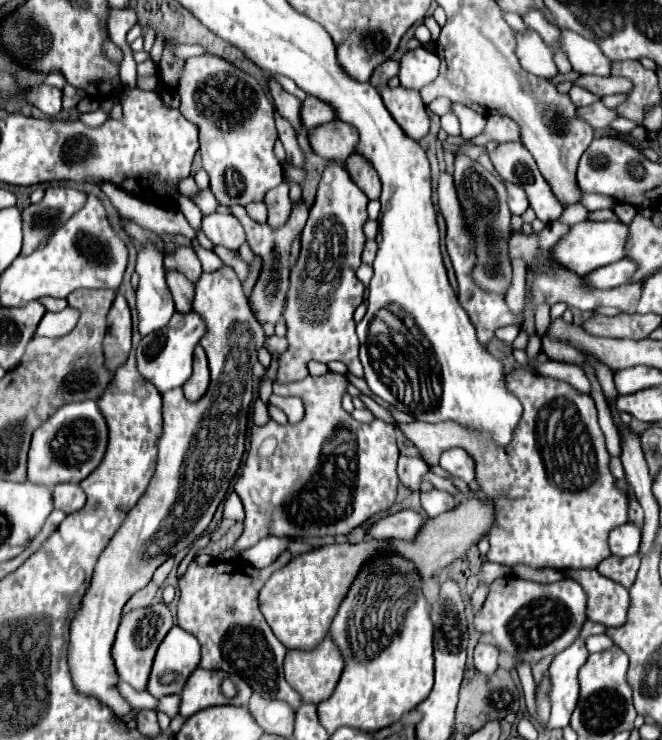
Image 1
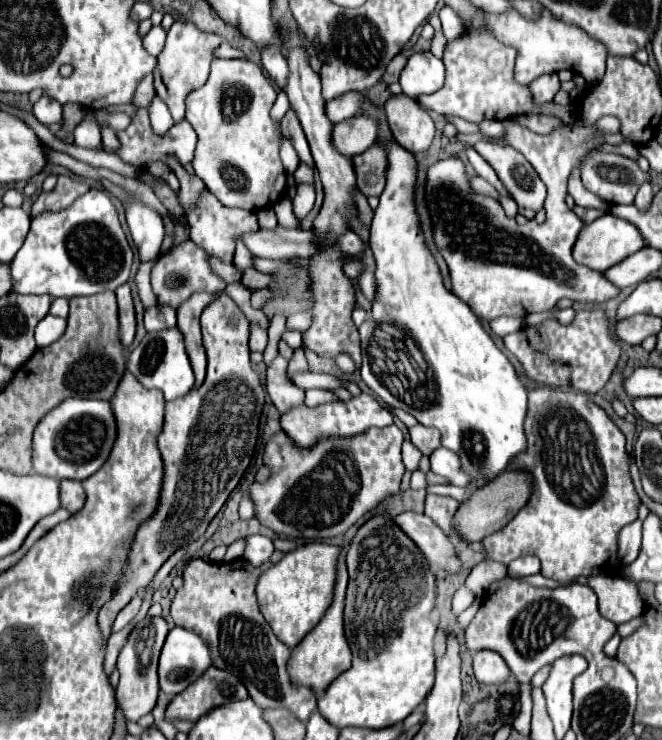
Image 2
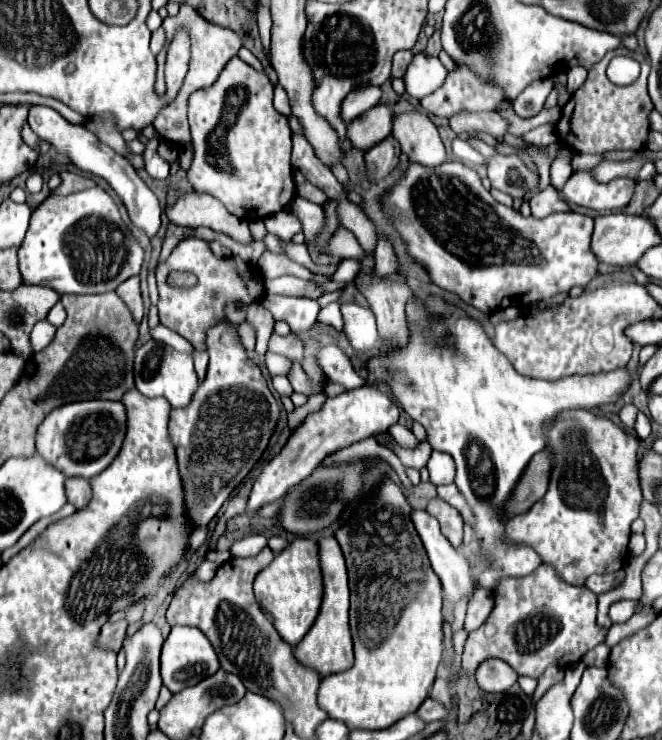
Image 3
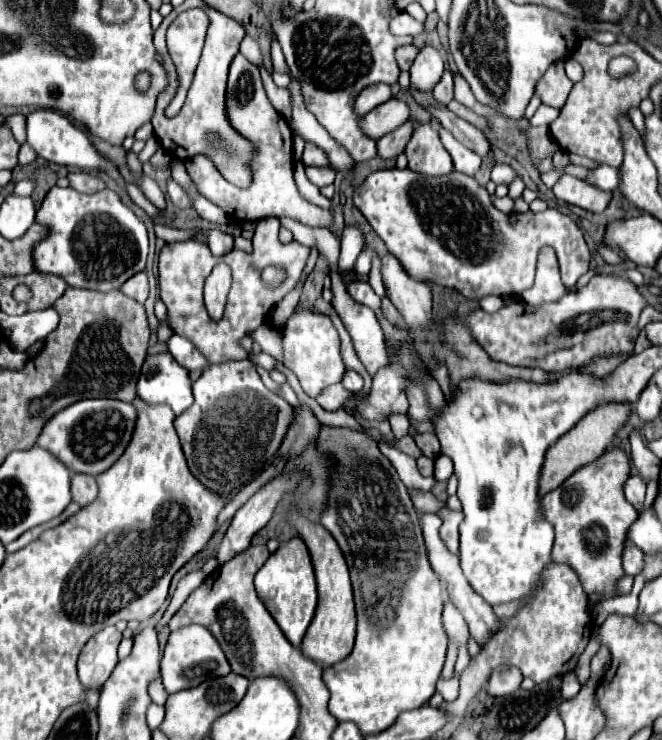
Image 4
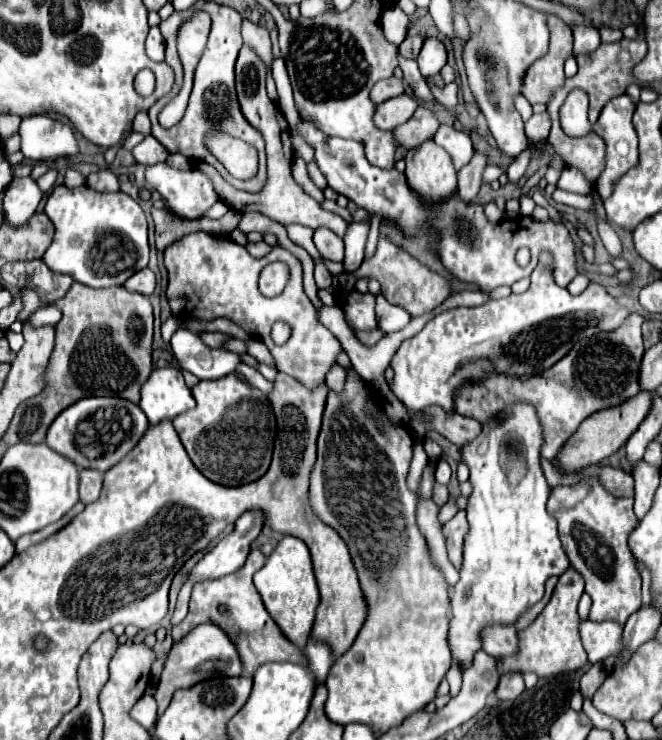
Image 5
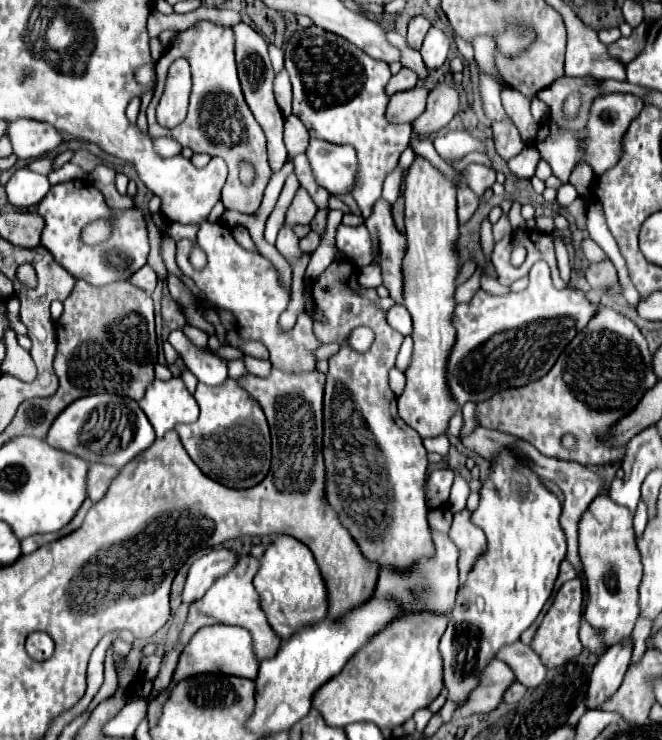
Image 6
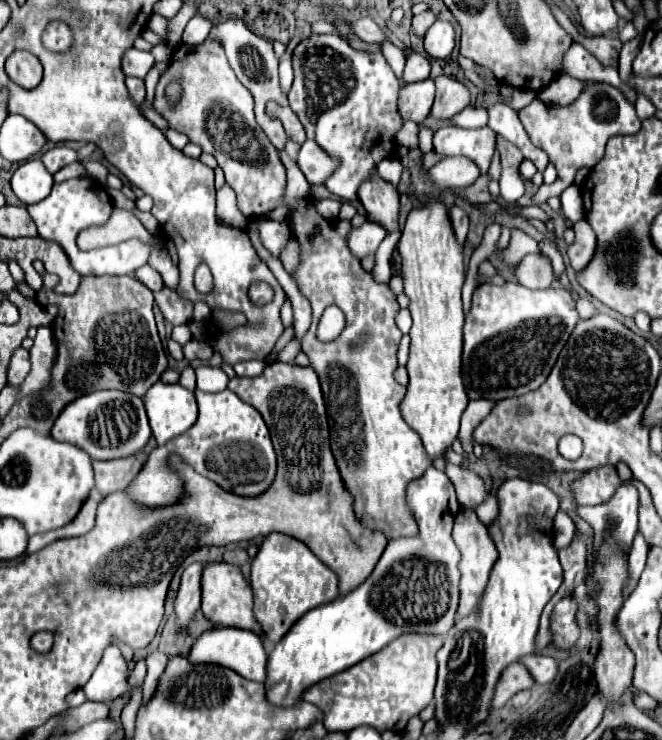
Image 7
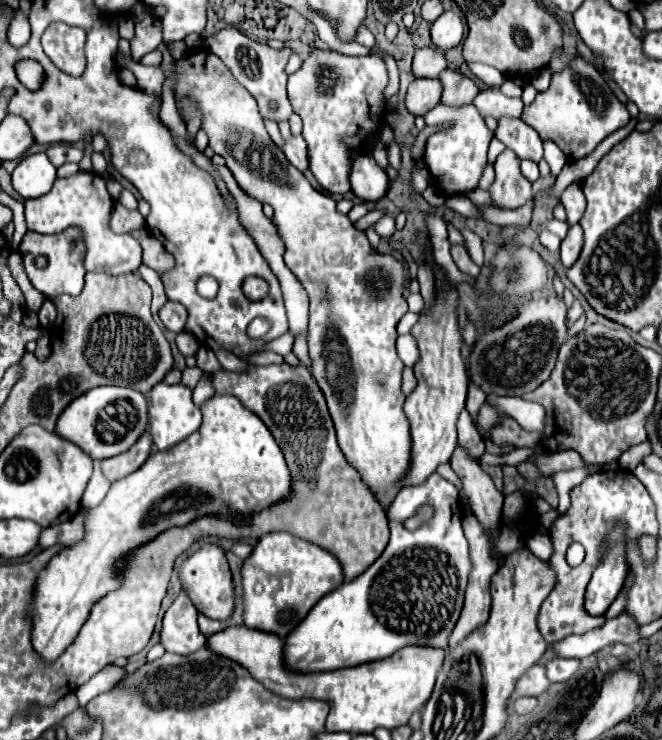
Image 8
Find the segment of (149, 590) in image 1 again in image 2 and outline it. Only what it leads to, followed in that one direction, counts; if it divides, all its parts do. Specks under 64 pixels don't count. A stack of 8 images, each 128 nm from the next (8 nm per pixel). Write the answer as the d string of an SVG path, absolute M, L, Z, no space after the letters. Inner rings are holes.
M132 598L132 602L116 616L116 620L114 620L114 624L112 624L112 632L118 632L118 630L122 630L136 614L138 614L138 610L140 610L140 604L142 604L142 600L140 598Z

